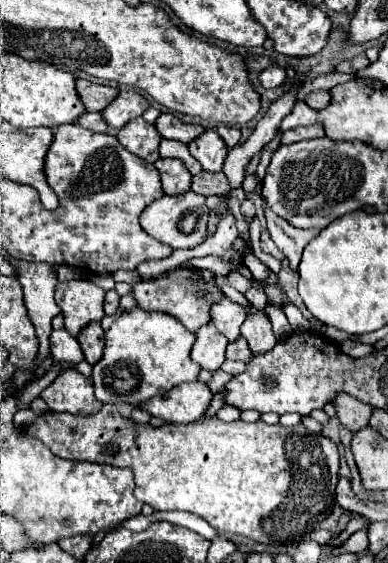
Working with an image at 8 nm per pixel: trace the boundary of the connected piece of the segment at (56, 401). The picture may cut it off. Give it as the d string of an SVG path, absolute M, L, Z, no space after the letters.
M76 369L62 371L52 385L48 385L40 397L48 403L50 411L72 415L94 415L102 409L102 403L94 397L94 387L88 377Z

